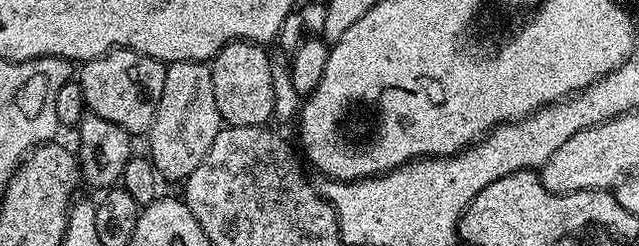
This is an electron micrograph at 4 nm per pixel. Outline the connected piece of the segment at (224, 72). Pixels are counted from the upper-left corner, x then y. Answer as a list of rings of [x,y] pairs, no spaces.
[[[237,40],[223,46],[211,61],[211,86],[215,86],[215,106],[228,127],[265,126],[273,120],[275,86],[271,78],[269,52],[260,44]]]

